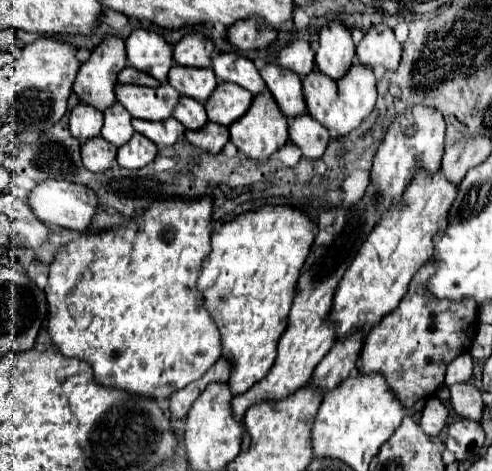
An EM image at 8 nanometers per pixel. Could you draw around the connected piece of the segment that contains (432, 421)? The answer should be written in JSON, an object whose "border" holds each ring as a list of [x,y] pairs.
{"border":[[[437,396],[427,398],[427,404],[423,408],[423,418],[421,418],[421,426],[429,436],[439,436],[447,424],[449,412],[443,406],[443,402]]]}

